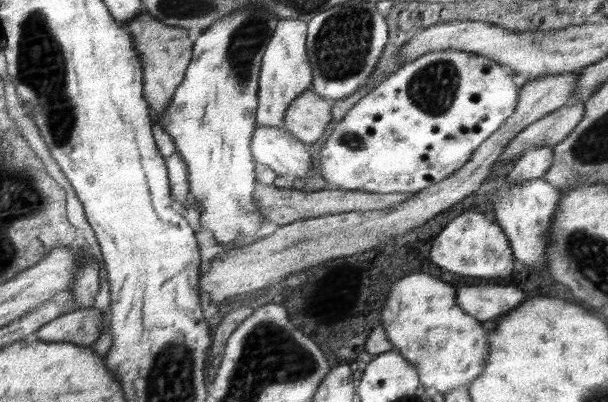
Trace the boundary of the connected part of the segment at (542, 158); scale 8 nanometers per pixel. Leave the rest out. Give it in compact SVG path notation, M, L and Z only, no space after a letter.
M552 147L528 149L511 169L512 171L506 177L504 185L510 187L511 185L518 185L522 181L543 177L550 166L552 166Z

